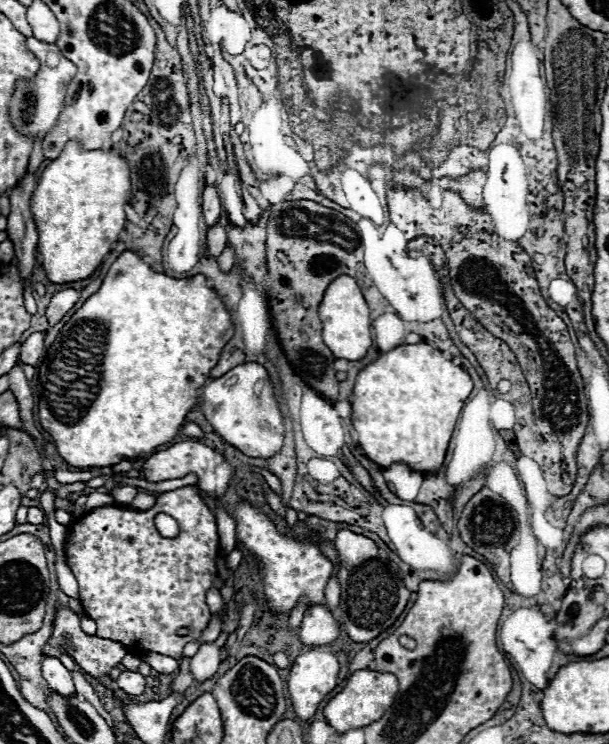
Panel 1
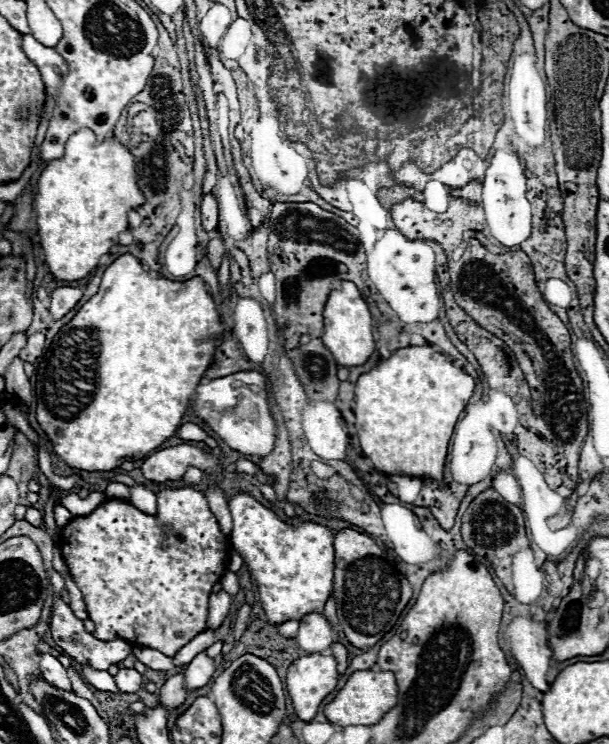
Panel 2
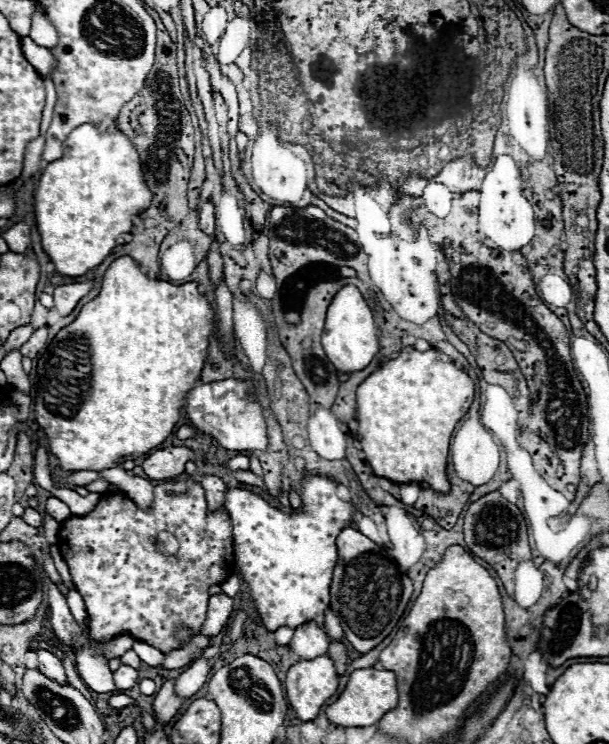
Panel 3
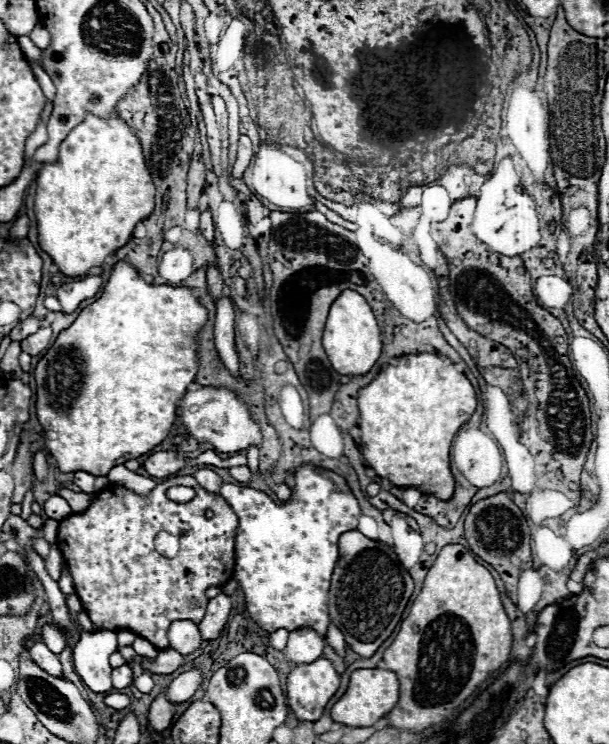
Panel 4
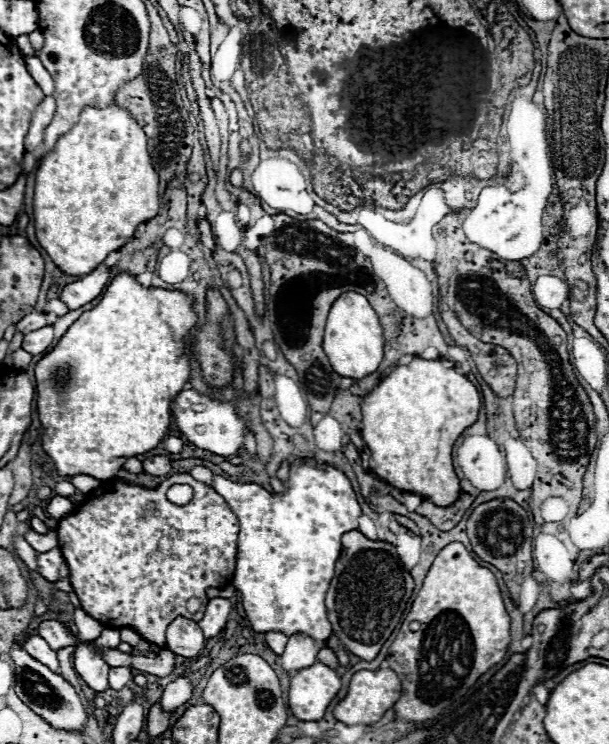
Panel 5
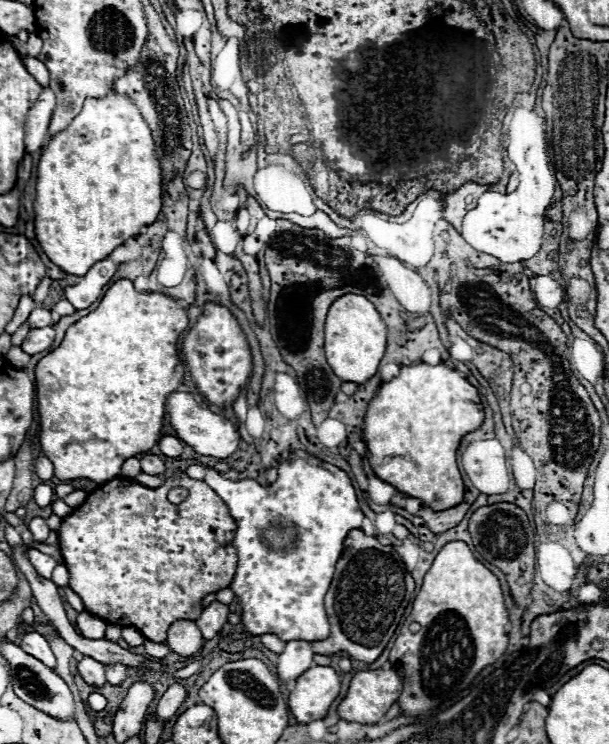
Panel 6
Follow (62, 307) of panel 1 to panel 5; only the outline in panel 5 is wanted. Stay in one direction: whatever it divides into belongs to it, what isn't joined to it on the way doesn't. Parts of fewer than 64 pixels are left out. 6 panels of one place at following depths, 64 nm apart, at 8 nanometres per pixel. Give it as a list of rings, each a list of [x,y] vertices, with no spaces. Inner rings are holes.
[[[100,264],[96,270],[86,274],[82,280],[66,284],[64,290],[60,292],[60,300],[68,306],[68,310],[76,310],[76,308],[92,302],[102,292],[108,278],[110,278],[110,268]]]

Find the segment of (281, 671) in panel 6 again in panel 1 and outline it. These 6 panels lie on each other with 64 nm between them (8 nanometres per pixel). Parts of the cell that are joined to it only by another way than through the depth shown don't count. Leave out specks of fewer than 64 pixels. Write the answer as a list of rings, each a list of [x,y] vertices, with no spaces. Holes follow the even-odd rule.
[[[314,604],[304,612],[304,620],[300,626],[300,640],[304,644],[312,646],[332,644],[338,638],[338,634],[340,626],[324,604]]]

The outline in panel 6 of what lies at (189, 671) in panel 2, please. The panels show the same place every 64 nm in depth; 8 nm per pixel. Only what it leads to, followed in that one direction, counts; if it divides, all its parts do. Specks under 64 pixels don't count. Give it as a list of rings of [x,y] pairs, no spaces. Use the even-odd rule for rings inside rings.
[[[172,684],[172,686],[164,692],[164,696],[160,698],[160,702],[158,702],[158,706],[156,706],[158,718],[160,718],[160,720],[168,720],[168,718],[180,708],[180,704],[186,700],[186,696],[188,696],[188,690],[186,690],[182,684]]]

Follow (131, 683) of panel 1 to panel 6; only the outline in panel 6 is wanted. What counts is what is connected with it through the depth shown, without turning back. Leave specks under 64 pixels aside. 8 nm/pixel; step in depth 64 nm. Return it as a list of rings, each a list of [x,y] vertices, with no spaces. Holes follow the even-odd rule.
[[[108,664],[106,666],[106,678],[112,686],[120,686],[126,680],[126,666],[122,664]]]

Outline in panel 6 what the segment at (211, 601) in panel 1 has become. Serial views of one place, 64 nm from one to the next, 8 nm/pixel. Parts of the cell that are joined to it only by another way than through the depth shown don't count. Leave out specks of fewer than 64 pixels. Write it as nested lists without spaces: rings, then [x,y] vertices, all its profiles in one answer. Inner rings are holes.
[[[214,600],[210,606],[204,608],[202,616],[196,620],[204,640],[214,638],[222,630],[222,626],[228,622],[228,614],[230,614],[230,608],[218,600]]]

